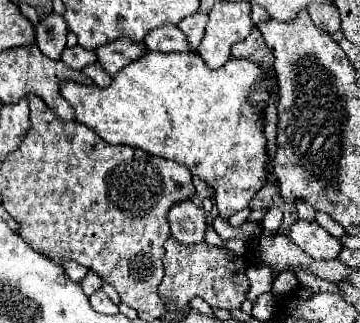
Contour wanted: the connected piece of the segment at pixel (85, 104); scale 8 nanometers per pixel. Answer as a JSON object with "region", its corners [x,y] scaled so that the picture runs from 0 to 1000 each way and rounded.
{"region":[[[403,161],[375,192],[342,204],[303,272],[269,272],[264,260],[231,266],[214,254],[181,254],[169,297],[203,328],[208,365],[242,396],[275,409],[286,433],[308,446],[353,446],[392,458],[425,483],[486,495],[525,520],[531,539],[586,570],[603,594],[603,644],[619,675],[686,644],[703,607],[742,570],[747,551],[747,477],[742,427],[731,409],[731,347],[692,316],[703,266],[725,254],[725,211],[681,180],[636,180],[608,217],[575,211],[553,167],[531,161]]]}

